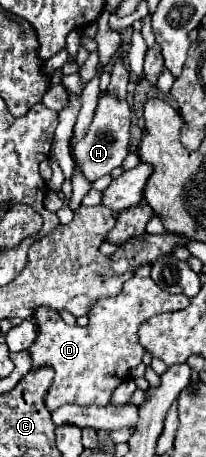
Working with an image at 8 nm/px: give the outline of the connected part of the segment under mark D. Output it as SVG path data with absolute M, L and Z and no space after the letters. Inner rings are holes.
M140 266L140 270L136 270L134 278L130 278L128 282L124 282L122 292L114 298L100 298L88 312L88 326L84 328L68 328L68 324L64 324L64 320L60 318L60 314L48 306L38 306L32 314L32 322L36 324L38 336L32 342L32 346L28 348L30 360L32 360L32 370L38 370L42 366L50 366L54 370L54 380L50 384L48 390L48 398L46 398L46 406L48 410L54 410L56 406L62 406L64 402L74 402L74 398L104 398L104 404L110 400L112 390L128 378L130 370L136 368L142 362L144 356L144 348L140 346L138 338L136 338L136 330L140 326L140 322L144 322L144 318L150 318L152 314L160 314L160 312L170 312L170 310L180 310L184 306L188 306L188 296L184 294L168 294L164 290L160 290L152 278L150 278L150 266Z

